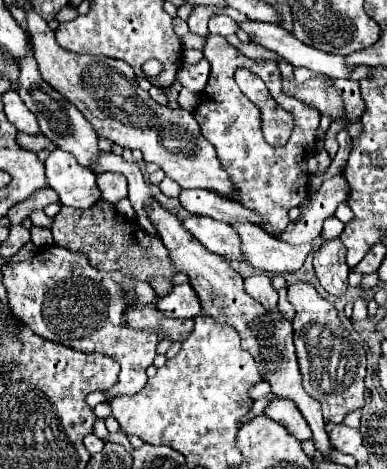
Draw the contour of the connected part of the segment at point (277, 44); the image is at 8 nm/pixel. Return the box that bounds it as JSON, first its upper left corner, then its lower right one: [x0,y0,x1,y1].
[239,20,353,78]

